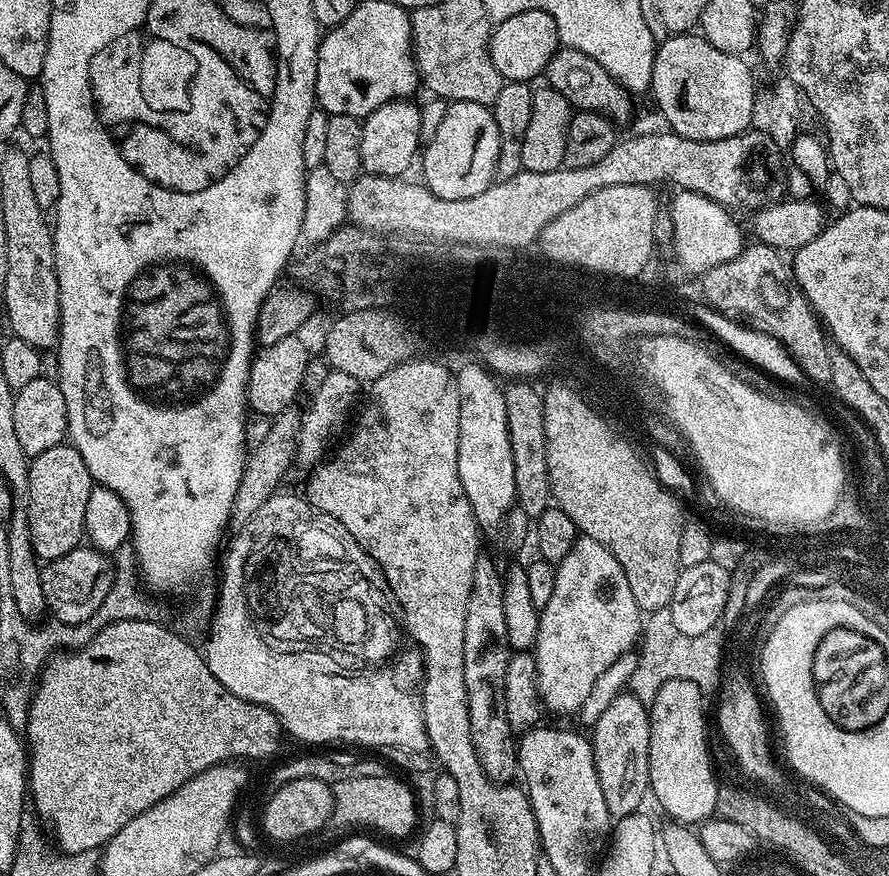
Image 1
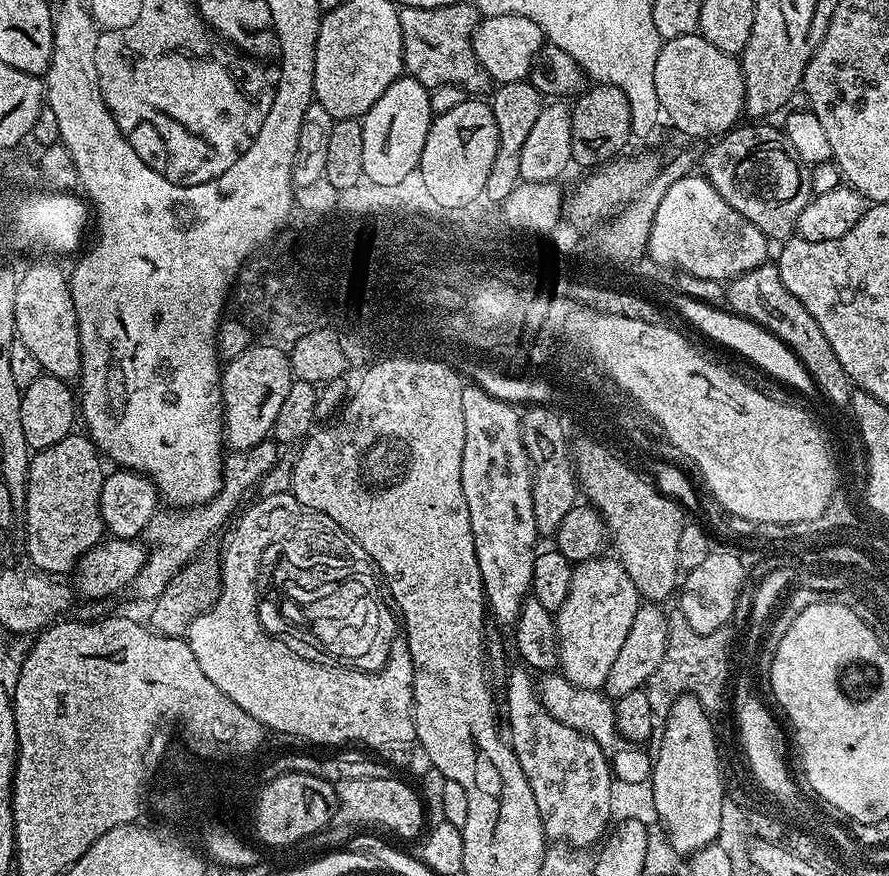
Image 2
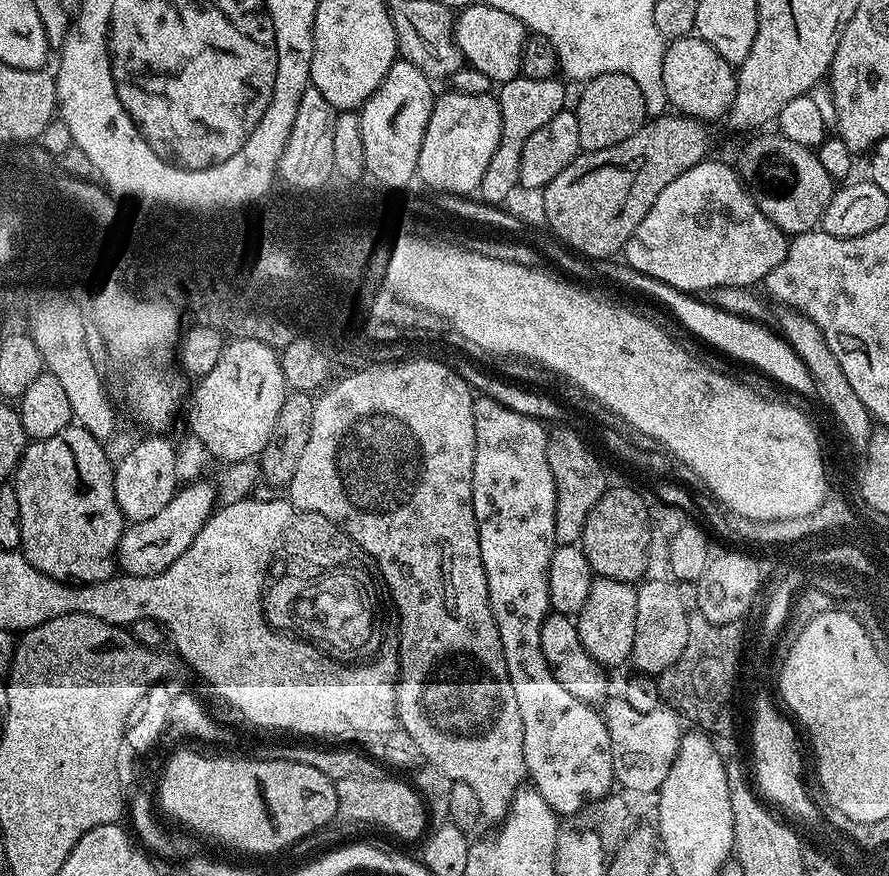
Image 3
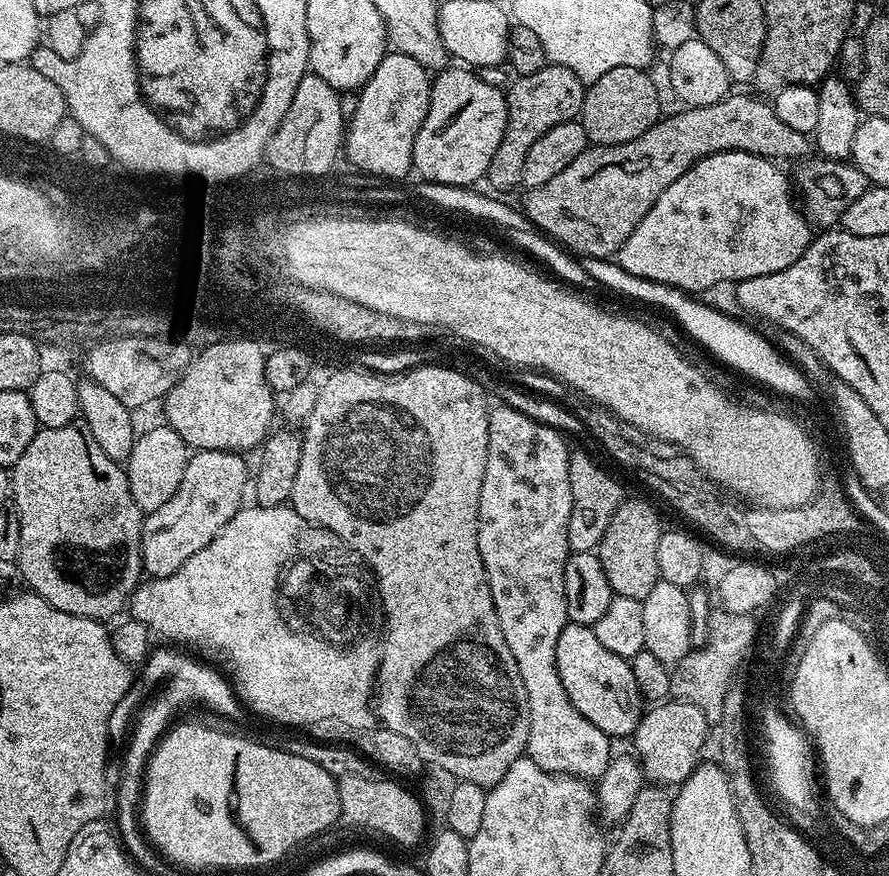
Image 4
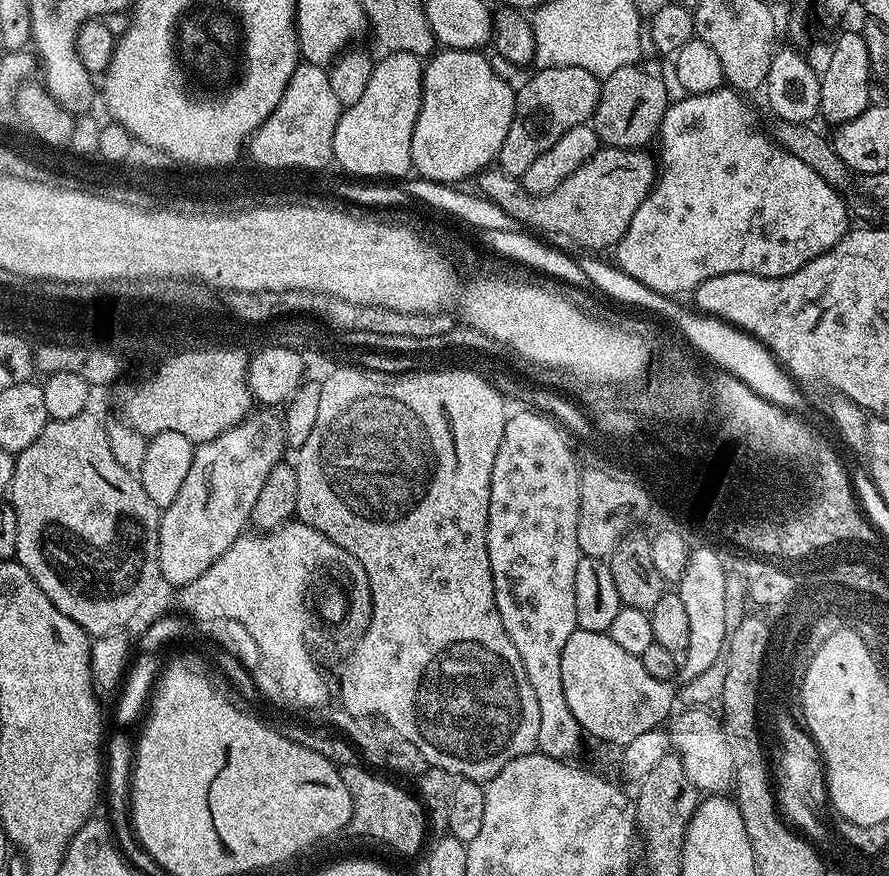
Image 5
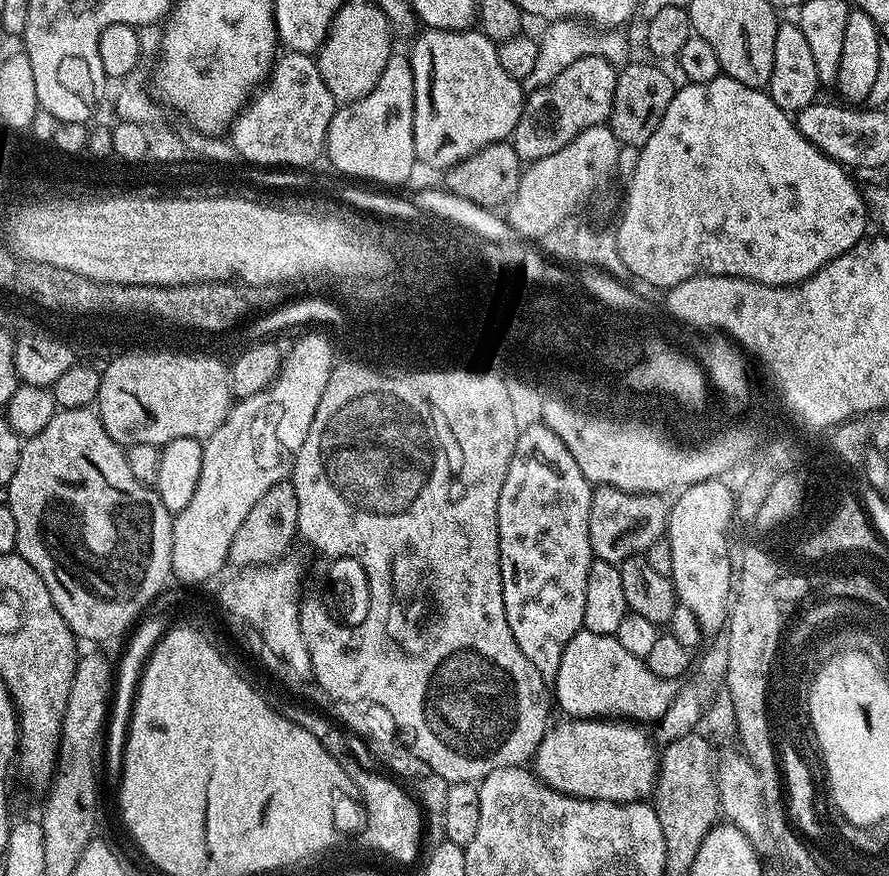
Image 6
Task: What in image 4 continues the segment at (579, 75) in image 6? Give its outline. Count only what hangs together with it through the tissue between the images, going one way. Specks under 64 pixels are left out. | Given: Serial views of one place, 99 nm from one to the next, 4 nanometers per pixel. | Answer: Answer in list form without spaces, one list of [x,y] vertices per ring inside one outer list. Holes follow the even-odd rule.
[[[551,62],[542,70],[516,76],[509,83],[506,89],[506,130],[502,134],[502,142],[498,142],[498,150],[494,150],[494,158],[490,158],[486,177],[486,184],[493,188],[493,193],[506,194],[502,192],[521,187],[522,165],[526,162],[526,154],[530,154],[530,146],[534,146],[534,142],[538,142],[538,138],[542,138],[546,130],[579,117],[584,105],[585,87],[574,70]]]

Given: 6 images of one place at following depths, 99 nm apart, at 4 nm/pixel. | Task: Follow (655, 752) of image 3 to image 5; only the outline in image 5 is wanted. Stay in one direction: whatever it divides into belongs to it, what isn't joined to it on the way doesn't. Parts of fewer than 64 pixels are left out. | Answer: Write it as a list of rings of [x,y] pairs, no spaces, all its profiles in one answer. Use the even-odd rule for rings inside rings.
[[[688,708],[685,712],[679,712],[670,720],[670,744],[675,755],[683,760],[686,776],[701,793],[727,793],[733,787],[736,771],[719,715],[715,711],[707,712],[704,708]]]

